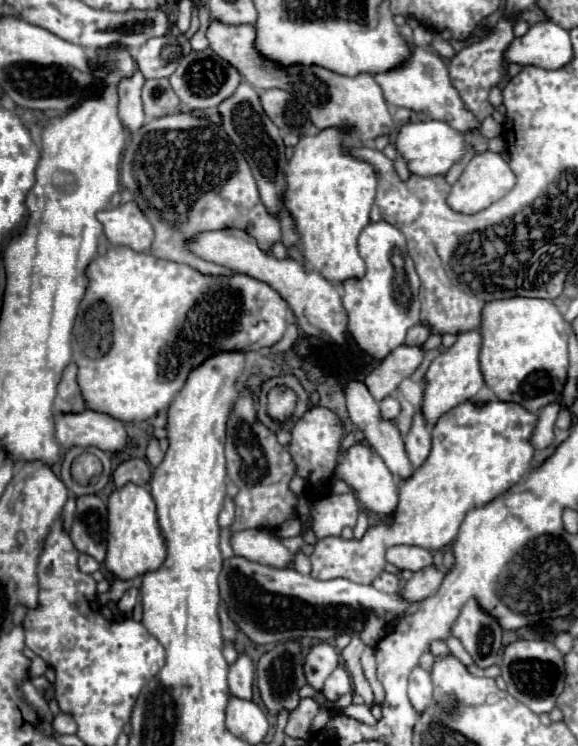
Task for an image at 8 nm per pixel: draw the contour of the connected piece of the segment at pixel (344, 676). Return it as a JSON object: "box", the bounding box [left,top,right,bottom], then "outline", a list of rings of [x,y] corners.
{"box":[322,666,352,700],"outline":[[[338,666],[326,680],[324,684],[324,690],[322,694],[328,698],[328,700],[338,700],[340,696],[344,696],[346,692],[352,690],[352,678],[348,674],[348,670],[344,666]]]}

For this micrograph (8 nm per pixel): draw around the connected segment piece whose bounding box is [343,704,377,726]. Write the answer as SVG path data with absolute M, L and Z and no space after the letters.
M351 704L349 707L346 708L343 714L346 714L349 717L355 718L361 722L364 722L368 725L376 725L377 720L371 714L370 710L364 705L353 705Z

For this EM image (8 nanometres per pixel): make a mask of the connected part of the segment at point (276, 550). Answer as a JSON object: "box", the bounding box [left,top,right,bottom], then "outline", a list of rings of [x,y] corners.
{"box":[230,528,292,568],"outline":[[[266,528],[232,532],[230,544],[232,544],[236,556],[242,556],[246,560],[260,562],[260,564],[266,564],[266,566],[286,568],[286,564],[292,560],[292,554]]]}

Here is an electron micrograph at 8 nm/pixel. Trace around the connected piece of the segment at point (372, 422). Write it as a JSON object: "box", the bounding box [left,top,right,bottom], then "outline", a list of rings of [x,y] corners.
{"box":[346,382,414,480],"outline":[[[350,382],[346,386],[346,400],[348,400],[348,414],[350,414],[350,422],[356,430],[362,430],[364,436],[366,436],[366,444],[386,462],[386,466],[390,468],[390,472],[394,476],[398,476],[400,480],[408,480],[414,472],[410,460],[408,460],[408,454],[404,450],[404,438],[398,430],[398,426],[390,420],[384,420],[380,416],[380,410],[378,410],[378,402],[370,396],[370,392],[366,390],[366,386],[362,382]]]}

